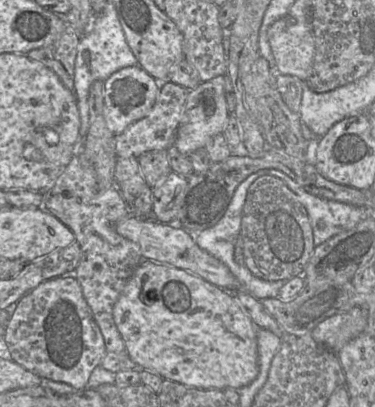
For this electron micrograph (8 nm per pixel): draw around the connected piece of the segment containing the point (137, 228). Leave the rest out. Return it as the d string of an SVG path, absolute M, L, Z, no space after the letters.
M130 215L118 221L115 229L119 235L139 246L144 260L187 271L227 292L234 293L241 289L240 283L231 271L218 259L199 248L190 234L178 223L163 224L153 219L139 219Z

